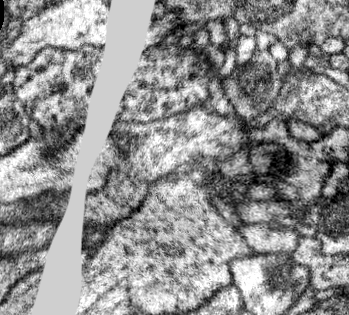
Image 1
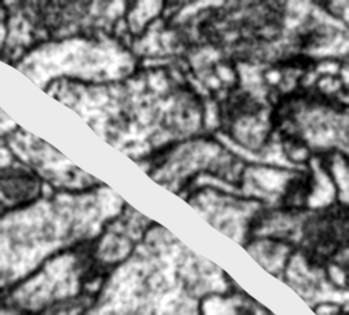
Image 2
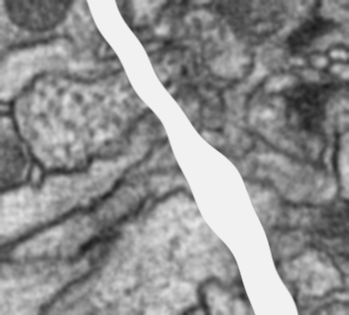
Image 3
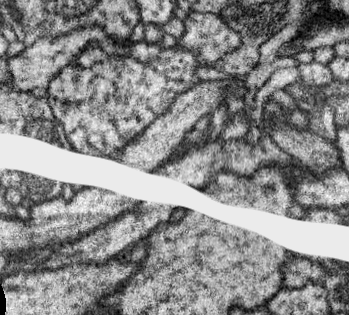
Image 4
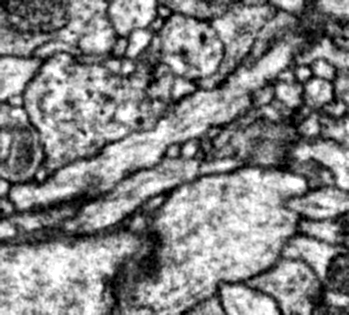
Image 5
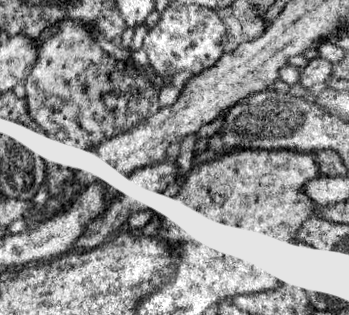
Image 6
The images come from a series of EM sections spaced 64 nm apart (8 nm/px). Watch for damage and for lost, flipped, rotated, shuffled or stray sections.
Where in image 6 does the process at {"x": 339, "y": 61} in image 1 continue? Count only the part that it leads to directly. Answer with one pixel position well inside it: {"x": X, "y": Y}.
{"x": 319, "y": 71}

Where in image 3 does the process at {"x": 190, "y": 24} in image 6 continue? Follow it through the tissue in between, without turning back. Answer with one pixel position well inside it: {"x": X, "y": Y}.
{"x": 199, "y": 21}

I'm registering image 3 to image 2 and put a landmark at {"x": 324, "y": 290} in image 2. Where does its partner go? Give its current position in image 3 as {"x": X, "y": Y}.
{"x": 332, "y": 278}

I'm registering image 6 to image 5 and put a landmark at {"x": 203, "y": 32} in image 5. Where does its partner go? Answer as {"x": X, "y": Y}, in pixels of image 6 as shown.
{"x": 204, "y": 21}

